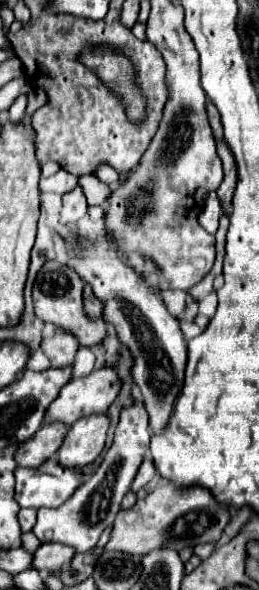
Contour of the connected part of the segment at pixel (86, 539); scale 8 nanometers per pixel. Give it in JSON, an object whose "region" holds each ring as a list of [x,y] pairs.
{"region":[[[134,399],[132,405],[128,405],[120,411],[120,421],[114,431],[114,441],[112,441],[110,449],[106,451],[98,469],[88,477],[86,483],[82,483],[78,487],[78,493],[74,493],[74,497],[70,497],[70,501],[66,501],[66,505],[60,505],[54,511],[44,511],[44,509],[38,511],[38,521],[32,529],[34,535],[42,543],[58,541],[58,543],[72,545],[78,551],[92,549],[98,543],[102,531],[114,521],[116,513],[120,511],[120,501],[128,493],[128,489],[136,477],[136,471],[138,471],[144,455],[148,453],[148,447],[150,447],[148,413],[146,413],[144,405],[138,399]]]}

